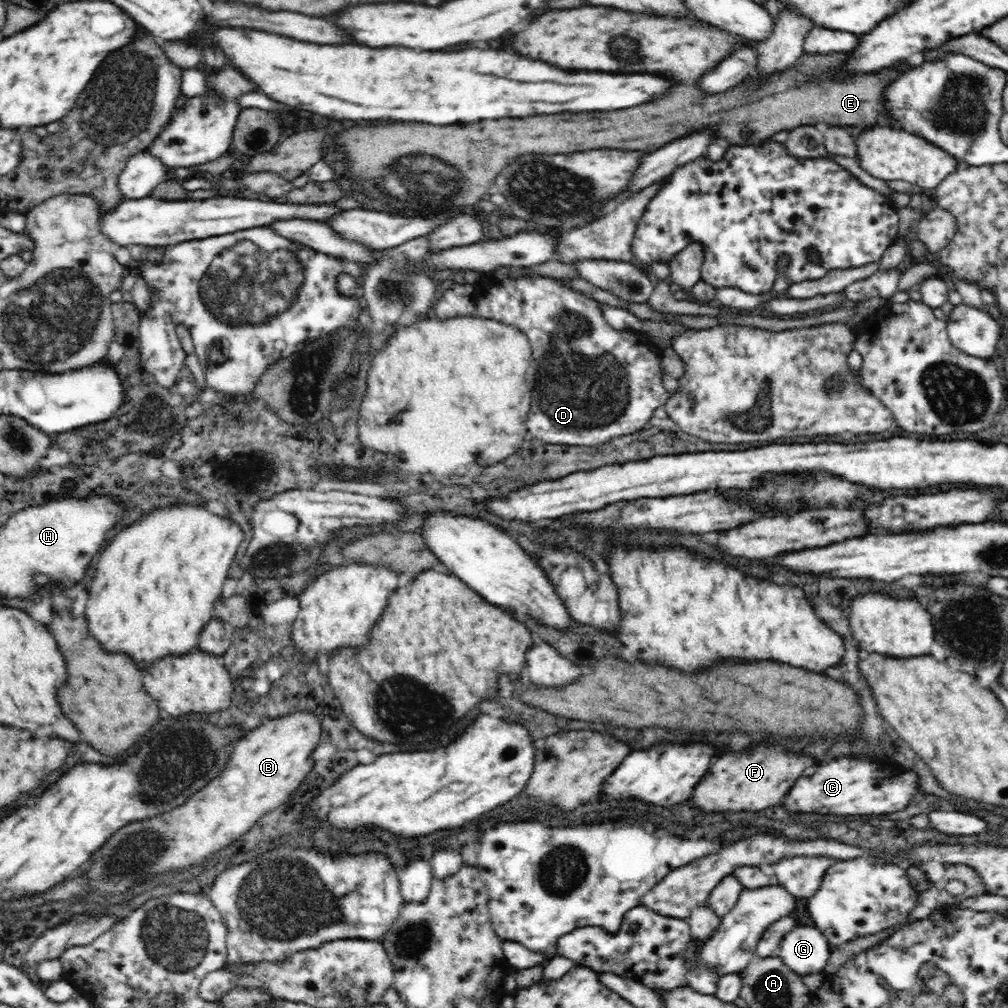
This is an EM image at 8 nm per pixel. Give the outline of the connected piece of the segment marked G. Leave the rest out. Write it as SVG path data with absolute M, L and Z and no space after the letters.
M797 925L783 940L778 958L796 974L824 973L831 955L828 940L818 928Z

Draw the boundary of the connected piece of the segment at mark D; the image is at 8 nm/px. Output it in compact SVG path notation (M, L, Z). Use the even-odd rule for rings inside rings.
M540 276L504 279L502 282L494 284L486 292L478 293L476 308L473 314L476 314L478 317L492 319L516 327L527 336L527 339L531 344L532 360L527 372L526 385L529 385L530 393L532 394L532 408L530 408L530 410L534 410L534 412L528 414L528 422L526 422L526 424L528 424L532 436L538 440L542 440L542 442L546 442L546 444L598 446L598 444L608 442L608 440L612 440L612 438L632 434L632 432L636 432L638 428L642 428L642 426L652 418L652 413L655 412L658 407L664 406L664 403L670 398L671 393L666 391L665 385L662 383L662 377L666 371L662 367L662 352L658 347L648 338L645 338L643 334L629 329L616 330L615 328L612 328L604 318L602 307L600 307L598 301L586 297L581 291L566 287L566 285L560 283L558 279Z

